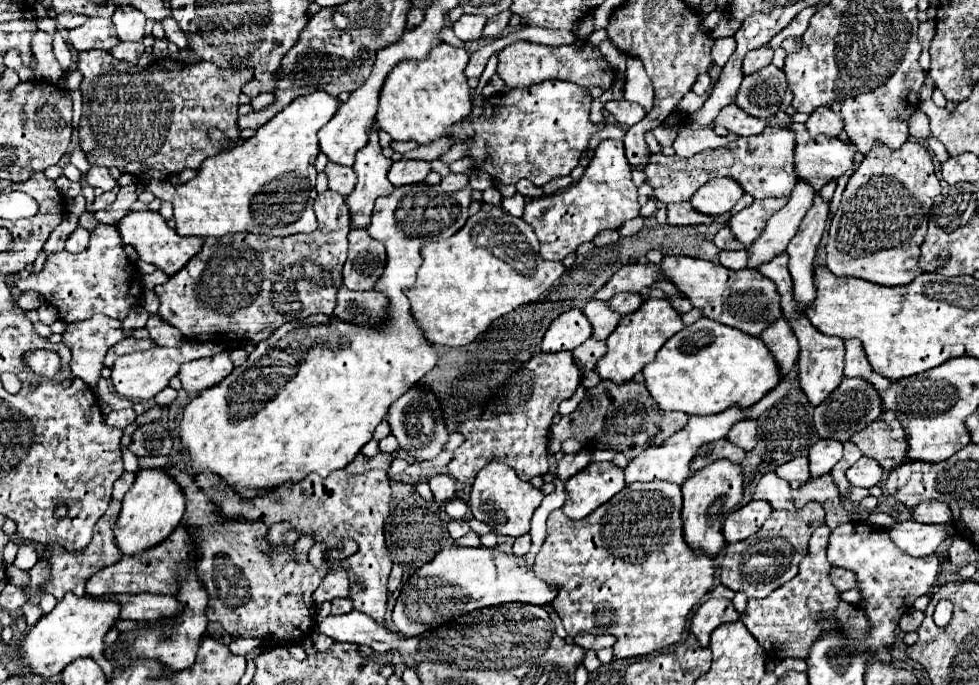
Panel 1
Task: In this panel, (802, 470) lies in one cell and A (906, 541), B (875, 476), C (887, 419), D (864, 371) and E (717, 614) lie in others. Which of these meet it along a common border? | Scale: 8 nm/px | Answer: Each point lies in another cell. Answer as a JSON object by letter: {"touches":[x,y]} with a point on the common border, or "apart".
{"A":"apart","B":"apart","C":"apart","D":"apart","E":"apart"}

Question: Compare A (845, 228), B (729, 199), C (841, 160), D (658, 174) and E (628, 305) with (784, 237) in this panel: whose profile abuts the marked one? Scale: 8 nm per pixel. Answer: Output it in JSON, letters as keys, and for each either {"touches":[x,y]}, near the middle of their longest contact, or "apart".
{"A":"apart","B":"apart","C":{"touches":[807,184]},"D":{"touches":[792,189]},"E":"apart"}

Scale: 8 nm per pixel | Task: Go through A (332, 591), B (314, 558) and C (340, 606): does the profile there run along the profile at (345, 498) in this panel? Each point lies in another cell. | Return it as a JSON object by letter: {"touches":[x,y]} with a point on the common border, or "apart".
{"A":{"touches":[348,576]},"B":{"touches":[322,541]},"C":{"touches":[351,602]}}

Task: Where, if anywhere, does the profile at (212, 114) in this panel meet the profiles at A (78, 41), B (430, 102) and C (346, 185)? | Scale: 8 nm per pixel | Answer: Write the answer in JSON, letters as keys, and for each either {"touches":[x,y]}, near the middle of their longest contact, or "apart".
{"A":{"touches":[94,49]},"B":"apart","C":"apart"}

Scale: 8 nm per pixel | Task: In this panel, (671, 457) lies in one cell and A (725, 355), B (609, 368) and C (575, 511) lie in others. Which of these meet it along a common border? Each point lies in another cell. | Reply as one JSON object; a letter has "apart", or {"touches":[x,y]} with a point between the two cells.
{"A":{"touches":[719,412]},"B":"apart","C":{"touches":[624,477]}}

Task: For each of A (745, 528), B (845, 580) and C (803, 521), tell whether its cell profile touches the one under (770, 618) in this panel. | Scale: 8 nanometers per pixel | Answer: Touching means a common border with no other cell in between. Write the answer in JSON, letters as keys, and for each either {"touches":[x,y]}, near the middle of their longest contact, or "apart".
{"A":"apart","B":{"touches":[832,582]},"C":{"touches":[797,568]}}

